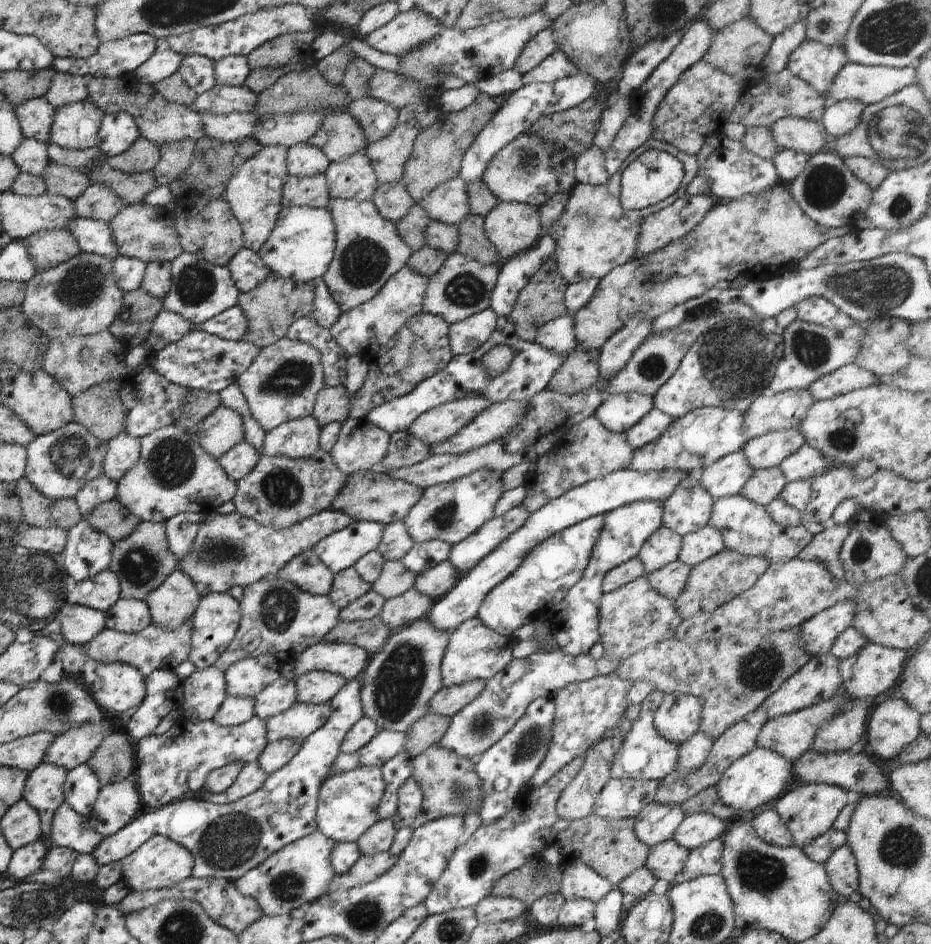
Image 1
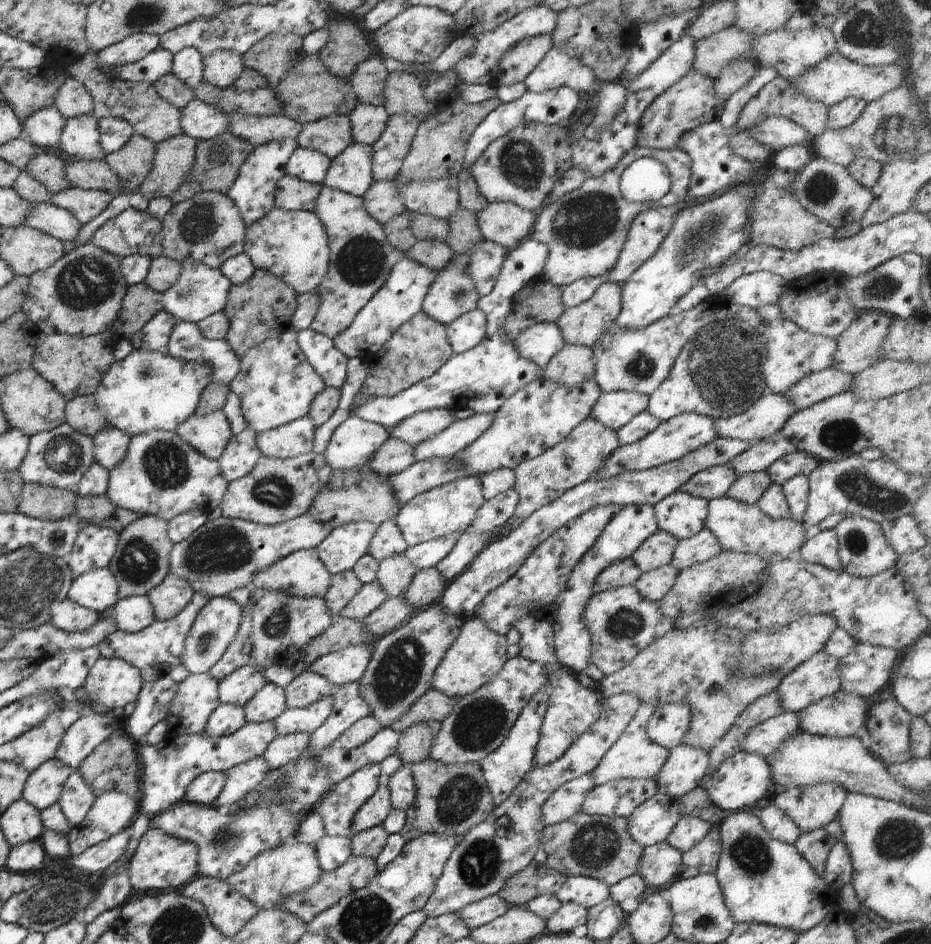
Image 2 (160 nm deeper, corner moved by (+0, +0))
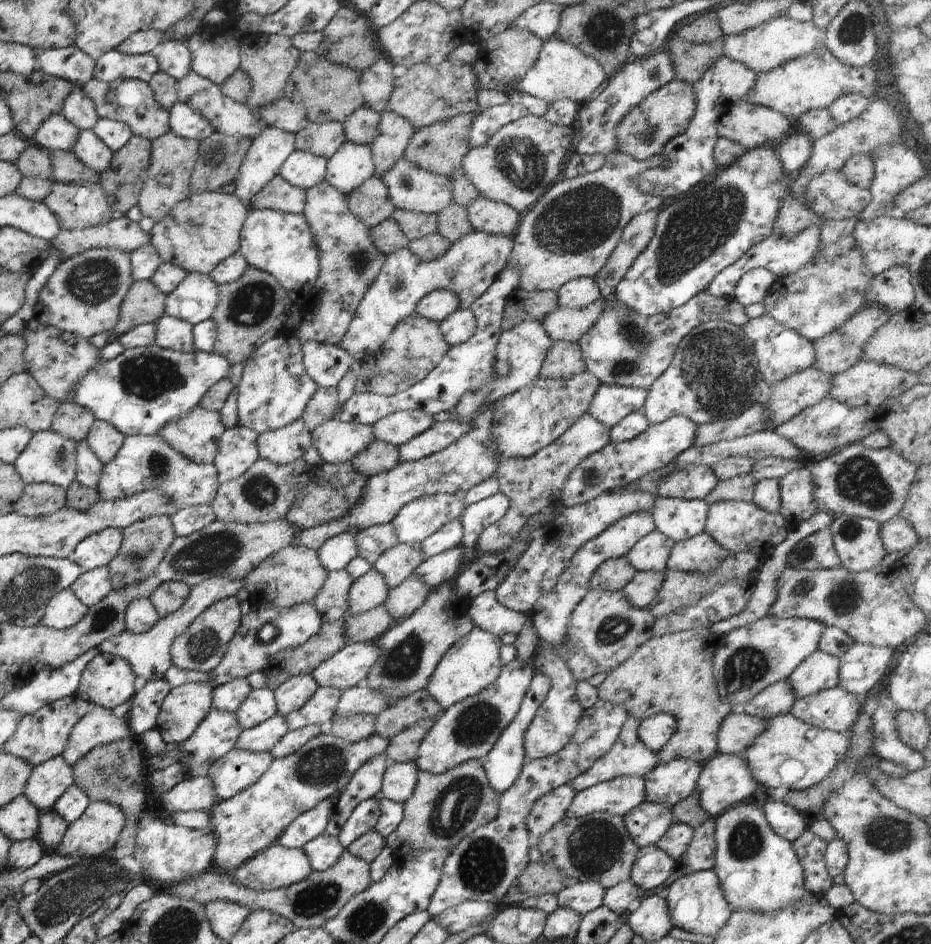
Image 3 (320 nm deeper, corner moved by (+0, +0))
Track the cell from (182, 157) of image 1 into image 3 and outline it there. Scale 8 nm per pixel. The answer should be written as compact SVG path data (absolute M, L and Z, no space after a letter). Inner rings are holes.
M174 131L164 133L151 141L151 161L148 169L148 178L139 192L138 208L142 216L152 219L155 224L160 222L180 201L191 195L191 174L196 166L199 141L176 136Z

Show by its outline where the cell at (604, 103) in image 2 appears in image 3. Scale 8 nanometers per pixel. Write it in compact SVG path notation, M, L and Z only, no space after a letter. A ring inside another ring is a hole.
M556 34L543 41L539 57L517 86L518 92L531 94L548 104L562 99L582 104L592 98L605 84L607 75L594 57L586 56L576 45L564 42Z

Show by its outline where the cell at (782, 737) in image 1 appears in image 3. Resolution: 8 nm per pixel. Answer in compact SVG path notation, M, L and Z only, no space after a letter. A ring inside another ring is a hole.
M741 710L724 717L717 732L717 750L725 755L739 755L765 729L764 720Z

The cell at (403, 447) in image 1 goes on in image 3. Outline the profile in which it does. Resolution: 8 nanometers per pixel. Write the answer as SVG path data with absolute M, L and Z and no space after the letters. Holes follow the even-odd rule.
M374 439L362 452L355 454L348 463L366 478L388 472L400 463L398 447Z

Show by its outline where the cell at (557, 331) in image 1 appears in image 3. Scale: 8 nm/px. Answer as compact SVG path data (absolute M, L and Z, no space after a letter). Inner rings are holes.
M527 320L517 324L513 329L502 331L495 346L495 363L493 364L499 377L473 391L465 392L458 404L451 408L450 411L454 412L451 420L468 423L482 404L494 404L497 400L503 399L522 387L530 386L539 376L542 363L553 342L540 321Z

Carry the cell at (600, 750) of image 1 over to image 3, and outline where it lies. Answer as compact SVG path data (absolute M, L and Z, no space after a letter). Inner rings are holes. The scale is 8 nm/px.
M569 783L547 792L538 799L525 818L530 838L535 841L547 833L557 822L565 817L569 804L572 804L576 791Z

